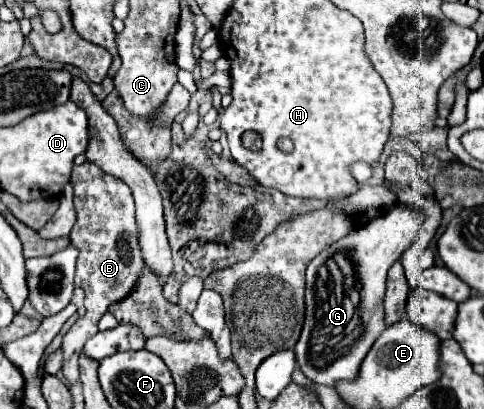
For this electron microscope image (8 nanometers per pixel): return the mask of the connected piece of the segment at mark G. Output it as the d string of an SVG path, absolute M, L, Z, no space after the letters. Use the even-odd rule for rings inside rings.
M394 207L384 217L372 221L372 225L364 229L354 229L348 237L342 237L336 245L330 245L320 253L306 269L306 319L302 335L294 347L296 363L300 371L314 383L334 387L336 381L354 381L358 377L360 365L374 345L376 337L384 331L384 291L386 291L386 273L388 269L402 257L402 253L412 245L412 241L418 235L418 229L422 227L420 217L410 207ZM342 253L354 273L342 273L342 269L336 265L334 257Z

